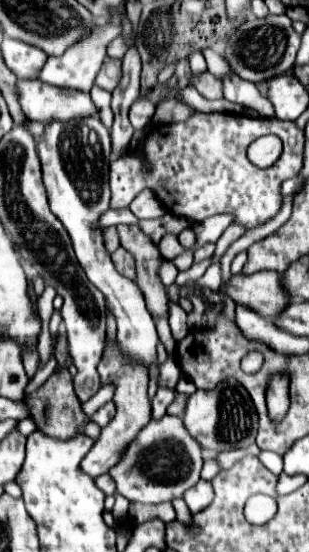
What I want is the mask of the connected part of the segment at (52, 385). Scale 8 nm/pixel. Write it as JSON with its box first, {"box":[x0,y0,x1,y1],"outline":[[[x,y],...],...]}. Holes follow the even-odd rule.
{"box":[26,357,88,439],"outline":[[[68,357],[62,365],[56,367],[56,371],[48,377],[46,383],[26,398],[26,402],[30,405],[32,418],[38,426],[37,429],[42,433],[52,435],[52,437],[58,437],[58,439],[74,437],[78,433],[76,429],[88,421],[88,417],[82,413],[80,401],[78,401],[78,397],[74,395],[74,389],[72,389],[72,377],[68,373],[70,365],[72,365],[72,359]],[[56,417],[64,417],[64,419],[56,419]]]}

